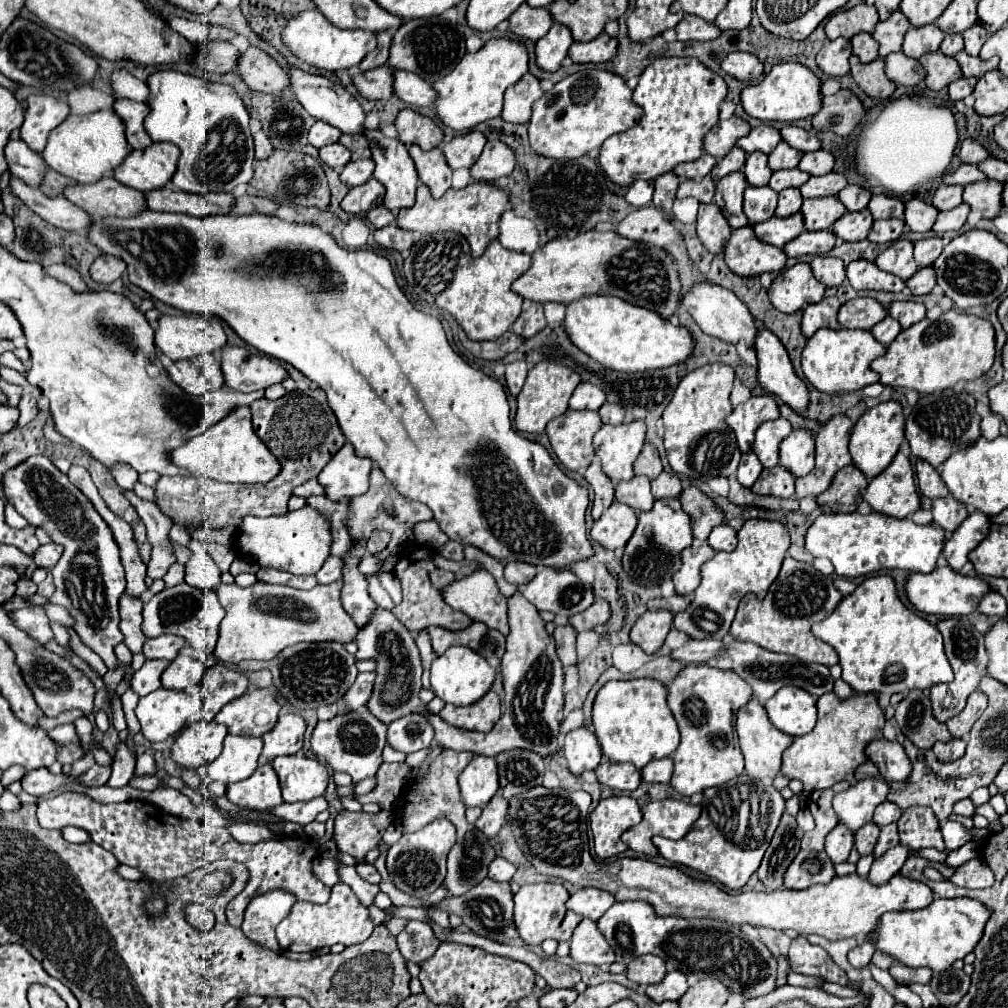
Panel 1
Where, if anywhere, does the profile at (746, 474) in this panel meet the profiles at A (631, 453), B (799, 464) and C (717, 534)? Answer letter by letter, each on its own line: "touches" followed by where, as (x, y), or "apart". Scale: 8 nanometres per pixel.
A: apart
B: apart
C: apart

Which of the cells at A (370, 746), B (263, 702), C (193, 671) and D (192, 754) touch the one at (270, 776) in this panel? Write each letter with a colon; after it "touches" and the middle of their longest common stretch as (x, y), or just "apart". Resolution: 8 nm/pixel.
A: apart
B: apart
C: apart
D: apart

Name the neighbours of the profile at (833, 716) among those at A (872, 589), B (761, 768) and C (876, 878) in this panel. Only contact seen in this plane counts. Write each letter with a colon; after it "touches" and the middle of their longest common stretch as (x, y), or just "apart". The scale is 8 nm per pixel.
A: touches (866, 692)
B: touches (782, 753)
C: apart

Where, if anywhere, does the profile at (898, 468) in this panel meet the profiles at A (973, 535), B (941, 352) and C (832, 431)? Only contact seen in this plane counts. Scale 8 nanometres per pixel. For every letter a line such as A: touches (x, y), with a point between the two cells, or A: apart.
A: apart
B: apart
C: apart

